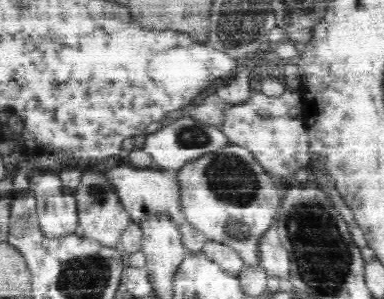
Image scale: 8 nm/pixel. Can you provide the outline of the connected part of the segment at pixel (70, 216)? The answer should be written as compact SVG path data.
M58 172L33 174L29 191L36 197L37 219L45 237L67 237L80 232L76 197L64 186Z

